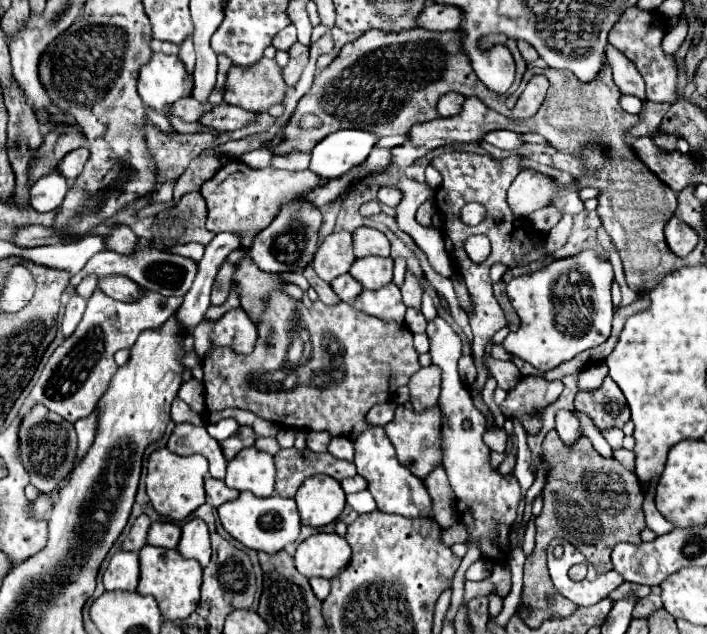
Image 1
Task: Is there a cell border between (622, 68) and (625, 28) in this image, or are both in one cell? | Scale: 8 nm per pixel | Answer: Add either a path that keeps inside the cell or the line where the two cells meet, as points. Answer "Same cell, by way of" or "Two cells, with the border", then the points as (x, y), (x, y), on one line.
Two cells, with the border (608, 41), (635, 64), (646, 84), (647, 99)

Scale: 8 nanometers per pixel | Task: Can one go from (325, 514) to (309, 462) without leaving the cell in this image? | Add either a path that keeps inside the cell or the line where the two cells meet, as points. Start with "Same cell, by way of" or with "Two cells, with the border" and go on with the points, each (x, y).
Two cells, with the border (294, 498), (301, 484), (315, 474), (327, 474), (327, 476), (331, 476), (331, 478), (335, 478), (335, 480), (341, 483)

